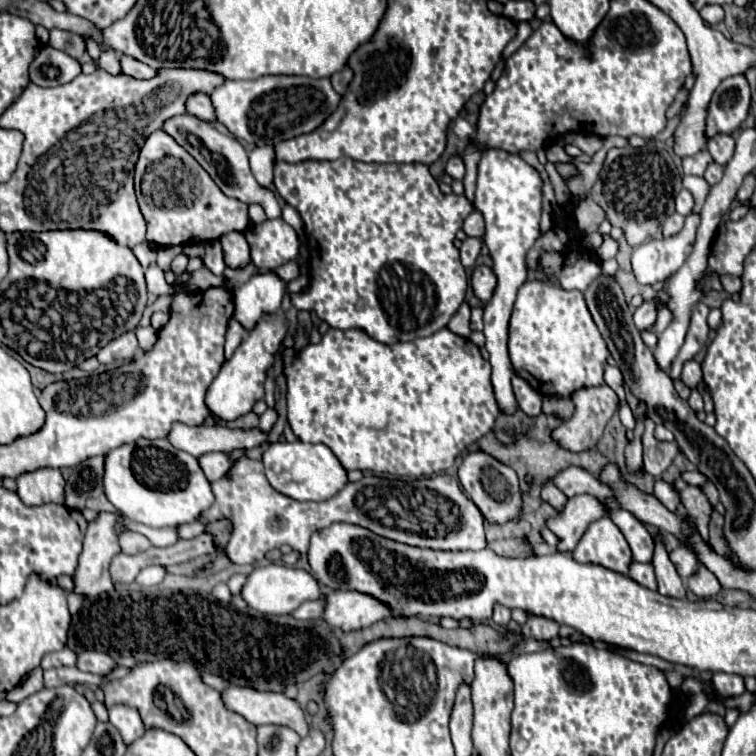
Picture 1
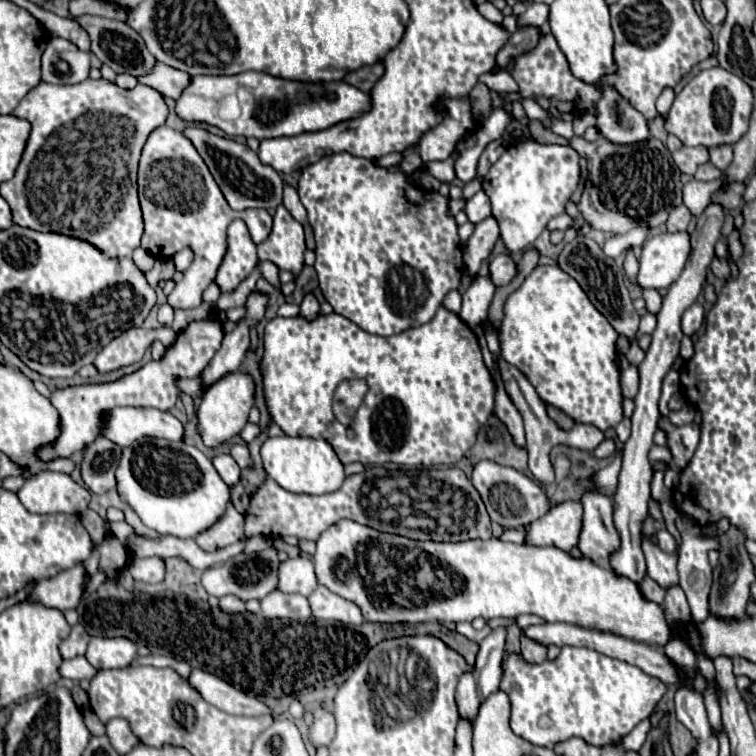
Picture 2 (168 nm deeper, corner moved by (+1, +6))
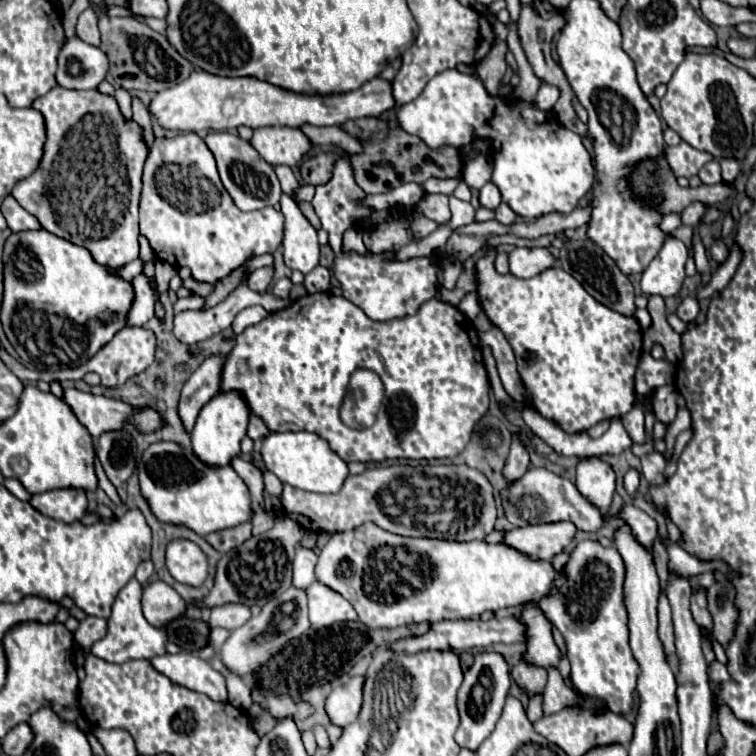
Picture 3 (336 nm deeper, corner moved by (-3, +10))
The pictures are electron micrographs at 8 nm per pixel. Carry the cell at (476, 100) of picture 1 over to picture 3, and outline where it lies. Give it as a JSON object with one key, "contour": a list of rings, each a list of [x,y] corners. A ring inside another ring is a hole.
{"contour":[[[498,36],[492,50],[488,52],[488,56],[482,62],[476,64],[476,74],[480,76],[484,88],[488,90],[490,96],[498,96],[500,80],[502,80],[506,68],[508,68],[506,60],[504,60],[506,52],[508,52],[508,44],[506,44],[504,38]]]}

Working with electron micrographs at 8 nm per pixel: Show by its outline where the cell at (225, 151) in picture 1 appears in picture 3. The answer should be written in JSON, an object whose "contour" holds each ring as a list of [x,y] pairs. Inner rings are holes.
{"contour":[[[210,132],[204,138],[204,142],[208,144],[210,152],[216,158],[218,172],[220,172],[224,188],[228,190],[228,194],[232,196],[234,204],[240,210],[258,210],[258,208],[264,208],[264,206],[278,204],[278,200],[282,196],[278,176],[276,176],[274,168],[252,148],[250,142],[242,140],[240,136],[228,134],[228,132]]]}

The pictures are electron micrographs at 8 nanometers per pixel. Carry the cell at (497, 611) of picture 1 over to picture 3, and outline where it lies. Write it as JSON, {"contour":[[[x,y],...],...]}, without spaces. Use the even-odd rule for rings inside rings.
{"contour":[[[478,652],[474,664],[466,670],[464,682],[458,690],[458,710],[460,710],[460,726],[456,730],[456,742],[470,750],[476,750],[482,740],[492,732],[496,720],[500,718],[504,698],[508,694],[512,676],[510,668],[502,654],[498,652]]]}

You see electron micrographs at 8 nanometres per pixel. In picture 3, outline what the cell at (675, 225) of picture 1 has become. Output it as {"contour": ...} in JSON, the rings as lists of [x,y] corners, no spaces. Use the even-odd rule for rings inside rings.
{"contour":[[[694,202],[688,208],[684,208],[684,212],[680,214],[680,218],[682,218],[684,226],[696,226],[700,222],[702,214],[704,214],[704,206],[700,202]]]}

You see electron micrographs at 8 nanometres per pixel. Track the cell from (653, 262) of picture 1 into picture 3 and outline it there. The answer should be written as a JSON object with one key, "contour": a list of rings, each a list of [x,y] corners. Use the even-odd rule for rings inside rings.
{"contour":[[[668,234],[652,264],[648,264],[648,268],[642,272],[640,280],[642,292],[646,296],[658,294],[662,298],[676,296],[686,276],[684,272],[686,258],[688,258],[686,244]]]}

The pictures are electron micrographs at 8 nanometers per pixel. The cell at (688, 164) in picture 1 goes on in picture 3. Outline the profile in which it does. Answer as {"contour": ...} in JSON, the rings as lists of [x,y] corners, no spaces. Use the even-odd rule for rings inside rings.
{"contour":[[[680,142],[678,146],[668,148],[668,162],[670,162],[670,168],[674,170],[676,176],[690,178],[690,176],[698,174],[698,170],[710,160],[714,160],[712,154],[700,152],[686,142]]]}

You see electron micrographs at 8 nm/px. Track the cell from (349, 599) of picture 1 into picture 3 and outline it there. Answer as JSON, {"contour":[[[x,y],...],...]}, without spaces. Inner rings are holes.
{"contour":[[[314,582],[306,590],[306,594],[312,628],[324,628],[336,622],[358,620],[352,604],[348,604],[348,600],[344,600],[344,596],[340,596],[338,592],[332,592],[332,588],[328,588],[326,584]]]}

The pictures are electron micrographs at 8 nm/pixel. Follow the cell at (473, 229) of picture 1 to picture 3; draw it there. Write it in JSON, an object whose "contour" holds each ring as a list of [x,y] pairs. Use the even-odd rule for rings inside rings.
{"contour":[[[488,182],[488,184],[484,184],[484,186],[480,188],[480,196],[478,196],[478,200],[480,200],[480,206],[494,210],[494,208],[498,208],[498,204],[502,202],[502,198],[500,198],[500,190],[498,190],[492,182]]]}

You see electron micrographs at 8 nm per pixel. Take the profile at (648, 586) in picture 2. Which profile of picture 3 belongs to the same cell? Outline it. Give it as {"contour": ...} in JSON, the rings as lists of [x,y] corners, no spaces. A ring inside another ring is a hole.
{"contour":[[[660,594],[660,598],[658,598],[658,634],[664,642],[666,656],[672,658],[672,652],[674,652],[674,626],[672,626],[670,604],[668,604],[668,598],[664,594]]]}

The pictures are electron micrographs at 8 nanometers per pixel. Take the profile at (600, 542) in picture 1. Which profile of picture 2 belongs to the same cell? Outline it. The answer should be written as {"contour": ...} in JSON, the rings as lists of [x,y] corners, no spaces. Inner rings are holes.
{"contour":[[[586,490],[580,502],[584,520],[578,548],[584,556],[602,564],[620,546],[620,536],[612,524],[612,500],[594,490]]]}

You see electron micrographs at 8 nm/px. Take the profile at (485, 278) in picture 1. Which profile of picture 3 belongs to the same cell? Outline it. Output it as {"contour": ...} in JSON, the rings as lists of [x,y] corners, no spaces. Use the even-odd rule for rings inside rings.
{"contour":[[[512,248],[508,252],[508,264],[510,274],[516,278],[532,278],[554,266],[554,258],[548,248]]]}

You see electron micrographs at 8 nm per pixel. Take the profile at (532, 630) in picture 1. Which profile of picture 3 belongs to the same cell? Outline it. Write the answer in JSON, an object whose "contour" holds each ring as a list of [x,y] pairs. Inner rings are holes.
{"contour":[[[520,660],[512,668],[512,678],[526,690],[526,694],[536,694],[544,690],[548,674],[544,668],[536,668],[536,664],[524,664],[524,660]]]}

